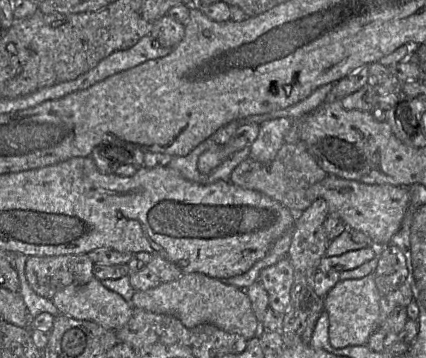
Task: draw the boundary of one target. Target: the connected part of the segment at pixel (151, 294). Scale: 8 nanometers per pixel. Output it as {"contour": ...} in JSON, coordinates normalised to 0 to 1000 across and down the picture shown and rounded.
{"contour":[[[462,760],[430,763],[406,785],[380,788],[347,810],[315,810],[305,849],[315,860],[404,880],[441,916],[491,902],[580,950],[606,939],[613,919],[575,810]]]}

